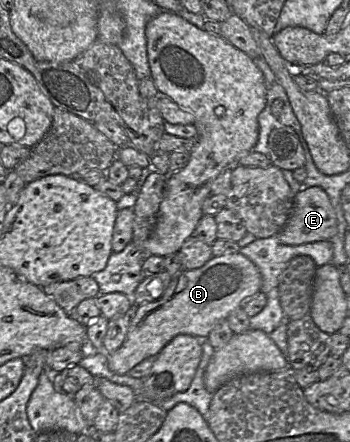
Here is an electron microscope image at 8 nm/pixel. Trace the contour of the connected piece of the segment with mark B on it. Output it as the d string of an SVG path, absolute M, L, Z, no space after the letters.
M240 253L213 256L200 268L181 270L172 276L161 298L135 306L123 345L107 355L109 369L125 375L146 358L158 355L179 334L206 339L221 320L261 292L261 284L262 277L256 265Z

